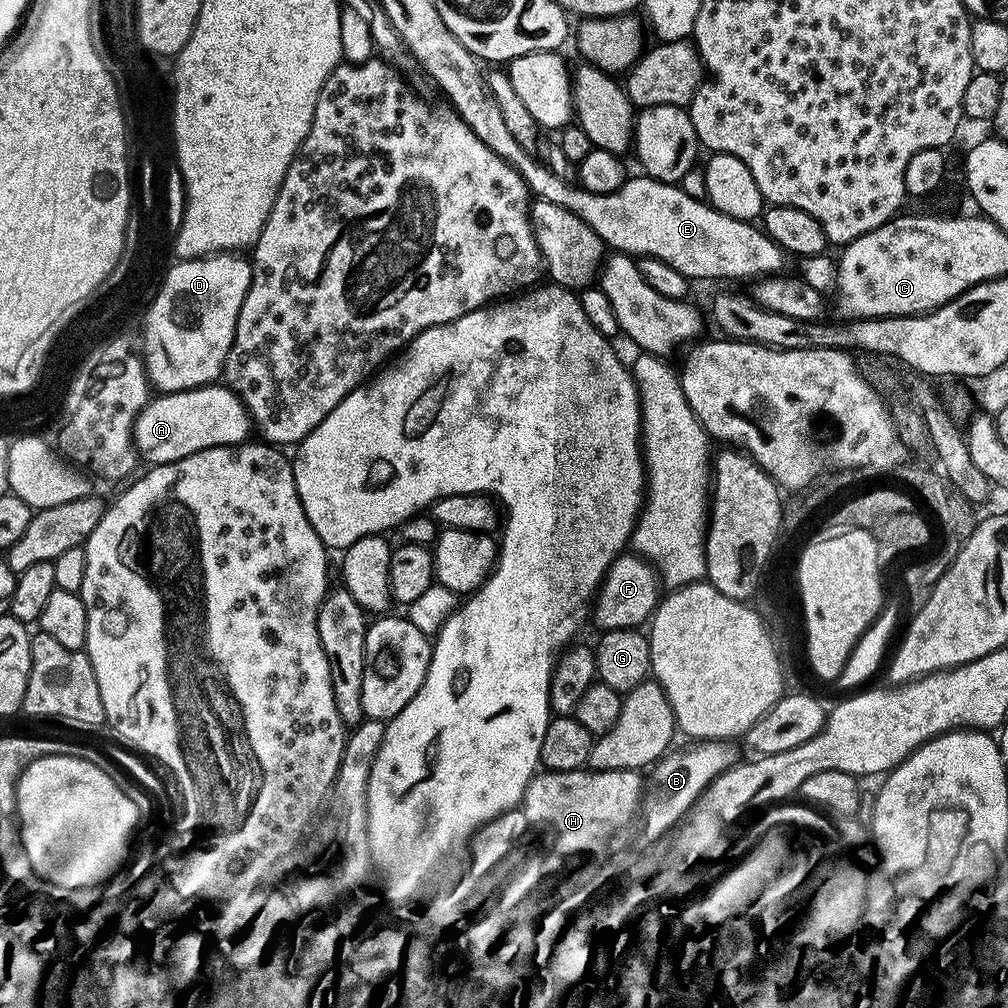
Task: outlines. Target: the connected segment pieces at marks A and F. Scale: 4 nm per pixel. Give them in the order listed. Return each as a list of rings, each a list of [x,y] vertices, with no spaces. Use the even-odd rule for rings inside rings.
[[[223,383],[204,384],[181,392],[165,392],[149,399],[132,427],[132,443],[149,465],[178,462],[198,450],[227,444],[243,444],[253,435],[252,417]]]
[[[621,554],[612,561],[604,579],[596,590],[594,603],[590,608],[590,620],[600,627],[601,633],[619,628],[639,629],[640,623],[647,621],[656,611],[656,605],[661,599],[661,585],[658,583],[658,573],[642,556]]]

